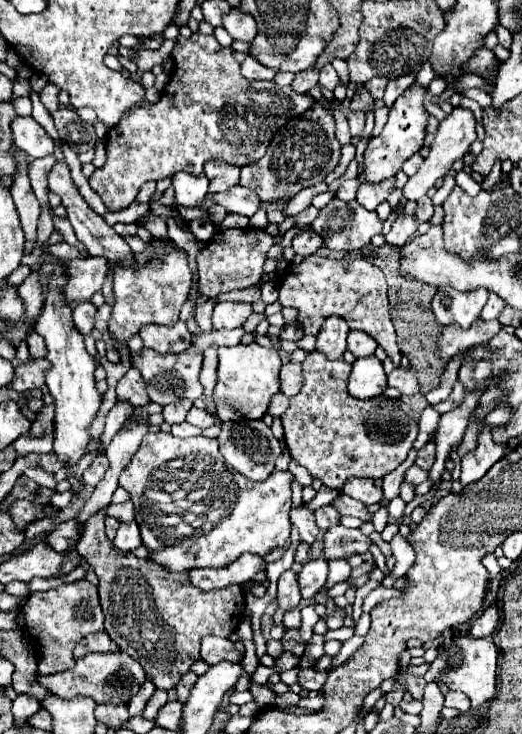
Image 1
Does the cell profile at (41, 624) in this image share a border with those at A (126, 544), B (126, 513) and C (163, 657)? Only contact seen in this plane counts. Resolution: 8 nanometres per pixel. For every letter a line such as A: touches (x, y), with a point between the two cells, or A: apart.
A: apart
B: apart
C: touches (101, 607)

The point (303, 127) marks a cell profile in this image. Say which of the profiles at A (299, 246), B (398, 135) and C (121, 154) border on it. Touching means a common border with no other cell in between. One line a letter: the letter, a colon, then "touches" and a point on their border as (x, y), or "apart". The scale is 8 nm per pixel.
A: apart
B: apart
C: touches (275, 134)

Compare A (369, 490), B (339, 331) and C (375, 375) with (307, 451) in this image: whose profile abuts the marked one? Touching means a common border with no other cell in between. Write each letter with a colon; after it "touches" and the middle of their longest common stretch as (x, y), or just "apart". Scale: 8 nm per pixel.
A: touches (357, 475)
B: touches (326, 356)
C: touches (354, 396)

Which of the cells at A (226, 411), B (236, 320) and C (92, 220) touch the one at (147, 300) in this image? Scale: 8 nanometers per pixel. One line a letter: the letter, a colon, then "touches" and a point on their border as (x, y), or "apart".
A: apart
B: apart
C: touches (125, 264)

